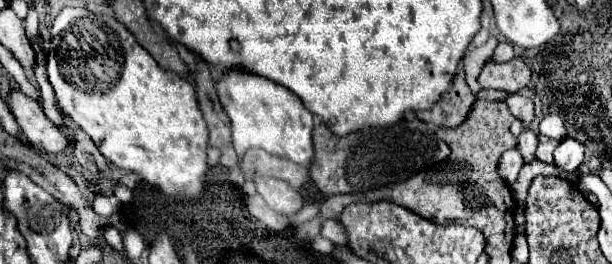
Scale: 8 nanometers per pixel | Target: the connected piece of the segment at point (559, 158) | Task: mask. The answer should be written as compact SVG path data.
M565 137L565 139L559 141L559 145L553 153L555 165L563 171L575 171L583 161L583 153L585 153L585 147L577 139Z

